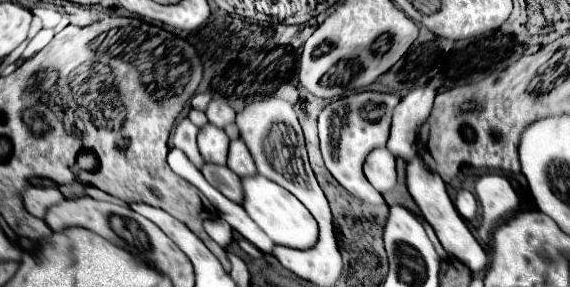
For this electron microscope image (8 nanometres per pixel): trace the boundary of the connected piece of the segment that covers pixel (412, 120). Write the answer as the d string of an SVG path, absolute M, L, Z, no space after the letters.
M418 87L410 91L394 109L392 129L388 139L388 149L396 157L414 157L416 155L416 139L418 129L426 121L432 111L432 103L436 97L436 89Z

